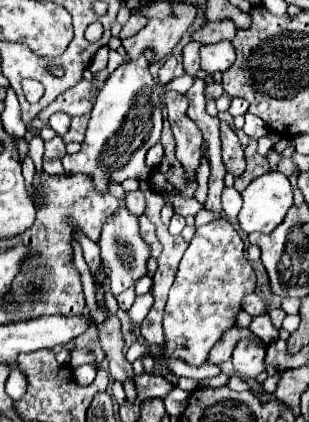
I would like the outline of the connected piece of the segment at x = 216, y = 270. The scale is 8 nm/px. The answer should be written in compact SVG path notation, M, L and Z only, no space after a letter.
M217 218L199 226L179 262L179 272L165 306L163 352L191 366L205 364L209 350L221 340L223 332L235 326L241 300L255 290L255 282L255 270L245 256L243 240L233 224L225 218Z

